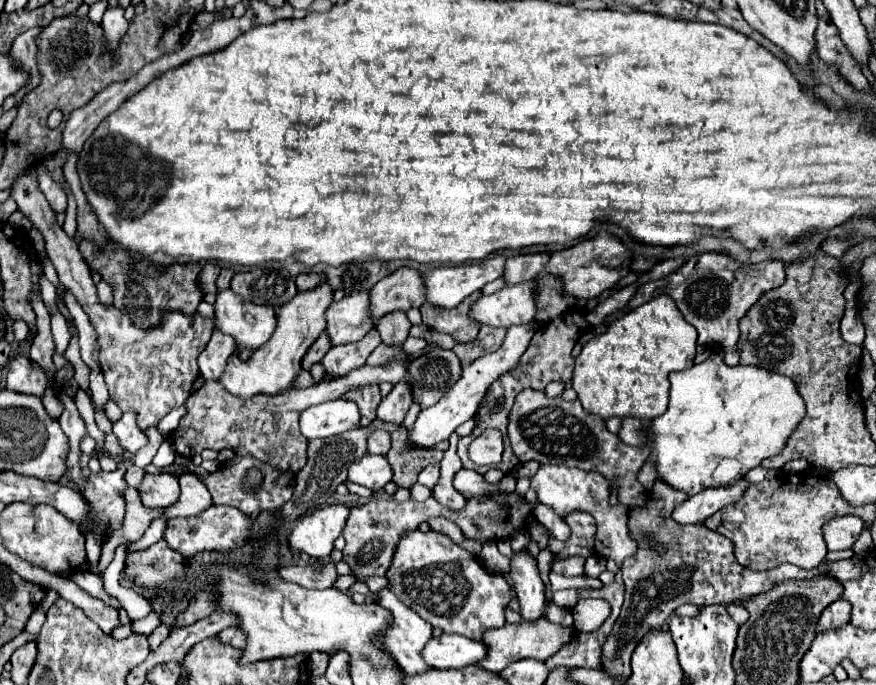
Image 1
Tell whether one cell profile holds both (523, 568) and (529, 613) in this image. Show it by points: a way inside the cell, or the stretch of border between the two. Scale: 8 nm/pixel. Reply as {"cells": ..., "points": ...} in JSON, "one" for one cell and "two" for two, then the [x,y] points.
{"cells":"one","points":[[528,607]]}

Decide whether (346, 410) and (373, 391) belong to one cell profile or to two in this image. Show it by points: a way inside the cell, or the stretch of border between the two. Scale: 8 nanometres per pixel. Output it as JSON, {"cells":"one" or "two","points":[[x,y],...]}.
{"cells":"two","points":[[345,398],[355,401],[359,405],[361,413],[360,427]]}

